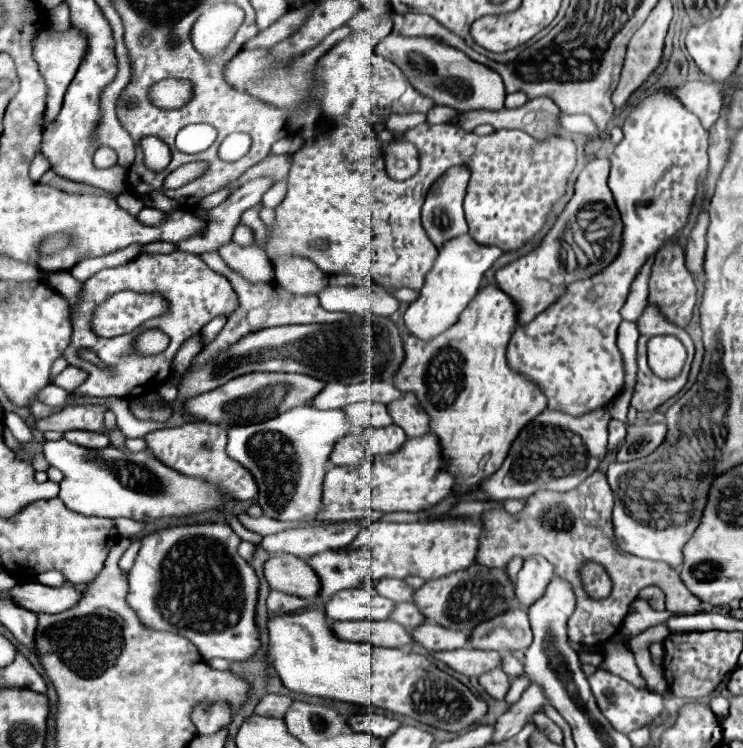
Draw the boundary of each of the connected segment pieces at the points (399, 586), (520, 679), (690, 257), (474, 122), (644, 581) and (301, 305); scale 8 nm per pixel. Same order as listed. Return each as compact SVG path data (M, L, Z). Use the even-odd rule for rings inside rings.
M380 579L380 583L376 583L376 591L380 595L384 595L386 599L392 599L394 603L400 601L412 601L412 587L408 587L404 581L400 579Z
M526 675L512 677L512 681L510 681L510 691L508 691L508 695L506 695L506 701L508 701L508 703L516 703L516 701L520 699L520 695L524 693L524 689L528 687L528 683L530 683L530 679L528 679Z
M704 211L692 235L688 237L688 247L686 247L686 267L690 269L692 275L698 275L698 277L702 277L702 261L706 251L706 227L708 227L708 215Z
M536 97L534 101L528 101L528 105L518 109L472 109L458 115L458 119L452 123L466 131L472 131L482 123L490 123L494 129L520 129L536 139L544 139L560 131L556 123L558 111L558 105L550 97Z
M596 471L572 491L532 493L532 497L524 501L524 509L516 517L508 513L492 513L492 509L484 511L480 515L482 535L476 553L476 563L488 569L504 569L512 561L512 557L546 557L554 565L554 575L568 581L572 585L572 591L576 593L576 609L572 613L572 621L568 621L568 637L572 643L578 645L600 645L602 641L608 641L612 635L616 635L626 617L628 605L634 601L638 591L648 585L656 585L664 591L670 615L706 613L708 607L700 599L692 597L692 593L686 589L686 585L680 579L680 573L674 567L670 567L664 561L638 559L618 549L612 537L610 523L612 505L614 497L606 475L602 471ZM584 561L596 561L610 571L610 579L614 583L610 597L594 601L584 593L582 583L576 577L576 571Z
M202 253L200 259L232 283L232 289L238 295L238 309L236 309L236 313L232 313L228 317L228 323L216 335L216 339L212 343L208 343L204 347L204 351L194 359L194 365L202 365L202 363L210 361L216 353L228 349L232 343L236 343L240 337L244 337L250 331L258 331L258 329L274 327L274 325L292 325L292 323L336 323L336 321L342 321L342 319L350 317L348 313L330 313L330 311L322 309L316 295L300 297L300 295L288 293L286 289L280 289L280 285L276 285L274 281L260 283L260 285L250 285L250 281L244 281L244 277L240 277L240 273L236 273L234 269L228 269L228 265L224 265L224 261L218 253Z

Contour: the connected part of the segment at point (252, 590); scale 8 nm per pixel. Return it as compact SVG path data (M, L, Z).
M228 523L178 525L148 533L142 539L136 563L128 575L128 605L136 611L140 621L148 625L148 629L170 631L192 641L204 661L210 661L214 657L222 657L228 661L246 661L254 657L260 649L260 631L256 627L260 581L250 563L246 563L238 555L240 541L242 539L232 531Z

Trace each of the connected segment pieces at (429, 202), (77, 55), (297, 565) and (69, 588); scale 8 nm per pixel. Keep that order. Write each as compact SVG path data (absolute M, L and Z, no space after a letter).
M452 167L430 187L430 191L426 195L426 203L422 207L422 225L436 247L440 247L444 241L448 241L452 237L468 233L468 225L466 225L464 209L462 209L468 181L470 181L468 167Z
M46 27L36 35L36 39L34 39L34 61L38 63L40 75L44 77L46 89L48 89L46 111L44 111L44 127L58 117L58 113L62 109L64 93L66 93L70 81L76 75L76 69L78 69L78 65L80 65L80 61L84 57L84 51L86 51L86 39L74 27L70 27L66 33L56 33L56 31Z
M272 555L264 563L264 577L274 591L296 595L302 599L312 599L318 593L318 577L312 567L294 555Z
M64 581L60 587L48 587L40 583L18 583L8 595L24 609L34 613L62 613L78 603L80 591L72 583Z

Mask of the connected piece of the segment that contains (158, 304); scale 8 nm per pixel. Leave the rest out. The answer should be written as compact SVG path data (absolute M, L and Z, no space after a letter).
M120 291L94 309L92 323L96 323L96 335L116 337L130 333L152 317L160 317L168 311L168 301L160 293L132 293Z

